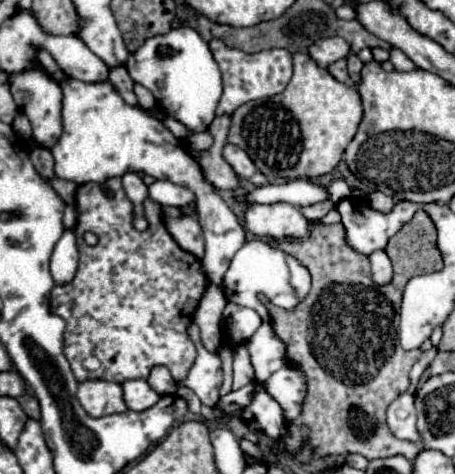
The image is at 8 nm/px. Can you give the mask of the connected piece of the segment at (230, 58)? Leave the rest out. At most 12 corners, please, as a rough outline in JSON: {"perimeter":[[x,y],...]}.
{"perimeter":[[220,39],[210,51],[222,73],[216,115],[272,97],[292,77],[292,53],[248,55]]}

